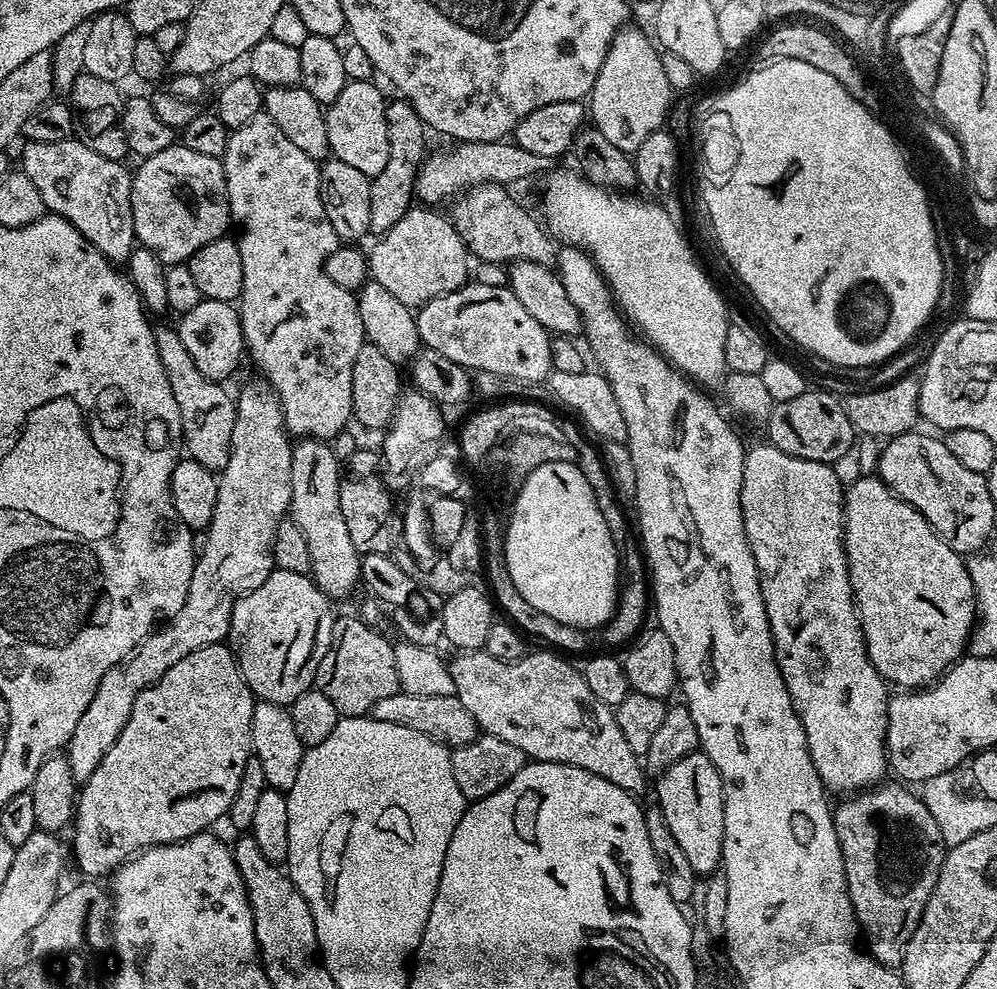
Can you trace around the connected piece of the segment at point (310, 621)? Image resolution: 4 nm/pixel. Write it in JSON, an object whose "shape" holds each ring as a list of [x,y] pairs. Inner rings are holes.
{"shape":[[[281,568],[272,571],[262,586],[250,590],[236,601],[226,640],[236,655],[248,689],[257,701],[290,706],[303,692],[313,687],[318,666],[326,650],[332,647],[334,611],[331,607],[333,605],[311,575],[293,574],[291,570]]]}

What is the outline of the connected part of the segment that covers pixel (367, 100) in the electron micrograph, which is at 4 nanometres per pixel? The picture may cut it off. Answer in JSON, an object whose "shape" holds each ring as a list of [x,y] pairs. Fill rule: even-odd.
{"shape":[[[349,80],[348,85],[334,98],[332,104],[327,105],[324,121],[326,122],[326,134],[328,135],[328,147],[335,159],[346,162],[362,170],[369,178],[382,174],[386,167],[386,158],[390,158],[390,138],[386,138],[386,114],[384,105],[386,96],[380,93],[380,88],[372,80]]]}

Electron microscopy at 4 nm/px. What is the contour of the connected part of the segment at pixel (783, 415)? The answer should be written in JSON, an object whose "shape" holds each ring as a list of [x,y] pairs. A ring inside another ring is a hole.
{"shape":[[[806,390],[798,394],[798,398],[790,398],[790,402],[773,403],[766,429],[767,443],[778,450],[794,458],[831,465],[835,465],[836,460],[842,459],[847,452],[849,454],[853,451],[854,441],[858,436],[850,418],[846,418],[843,403],[831,392],[819,390]]]}

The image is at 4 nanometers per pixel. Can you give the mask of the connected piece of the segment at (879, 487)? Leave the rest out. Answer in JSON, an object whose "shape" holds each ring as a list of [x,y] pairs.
{"shape":[[[861,475],[857,479],[852,485],[847,485],[844,494],[844,553],[848,559],[848,577],[856,601],[856,610],[860,614],[860,629],[864,631],[864,645],[868,647],[868,657],[874,670],[878,670],[878,674],[889,685],[897,684],[895,687],[900,690],[927,688],[935,684],[957,660],[965,655],[964,647],[970,644],[978,613],[975,590],[971,584],[968,565],[961,553],[955,552],[950,546],[946,546],[946,542],[942,542],[942,538],[932,529],[930,522],[926,522],[926,518],[922,518],[922,514],[918,514],[918,510],[914,510],[914,506],[910,506],[902,498],[895,496],[880,481],[879,475]]]}

